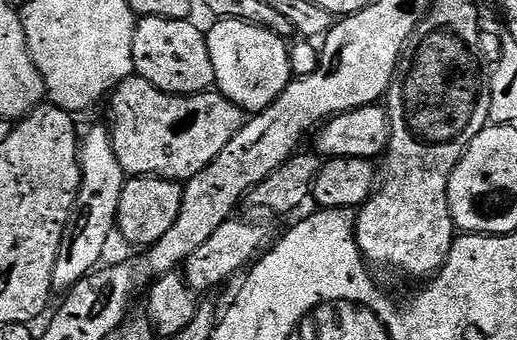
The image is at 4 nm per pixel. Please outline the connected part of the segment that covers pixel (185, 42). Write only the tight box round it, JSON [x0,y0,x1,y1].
[132,17,214,95]

